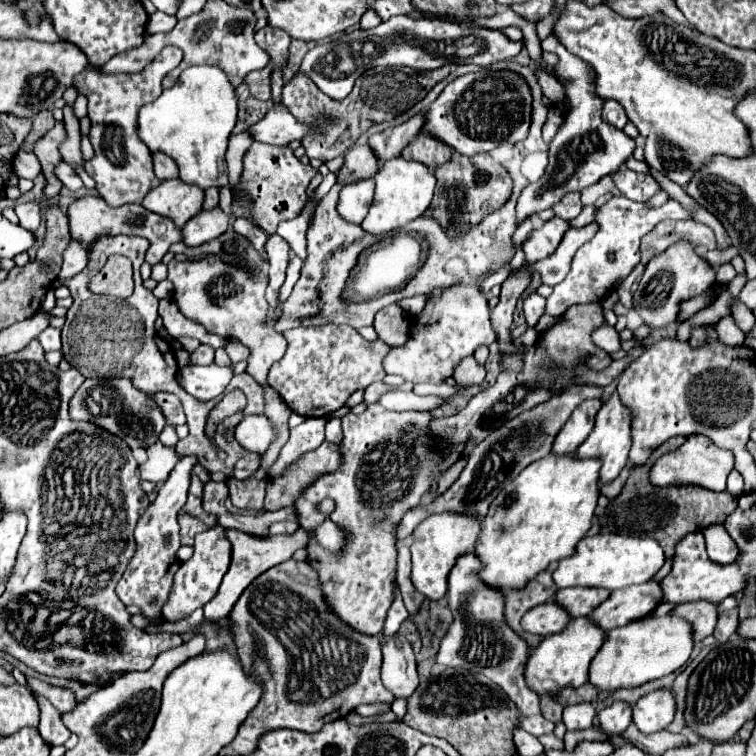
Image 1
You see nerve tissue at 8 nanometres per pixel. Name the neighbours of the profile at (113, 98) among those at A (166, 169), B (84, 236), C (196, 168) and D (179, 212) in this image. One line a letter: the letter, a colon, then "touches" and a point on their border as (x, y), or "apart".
A: touches (153, 168)
B: touches (115, 206)
C: touches (137, 122)
D: touches (150, 190)

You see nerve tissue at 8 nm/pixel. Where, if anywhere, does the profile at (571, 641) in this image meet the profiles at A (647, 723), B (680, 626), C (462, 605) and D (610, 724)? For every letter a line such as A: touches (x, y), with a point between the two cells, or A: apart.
A: apart
B: touches (594, 656)
C: touches (525, 679)
D: apart

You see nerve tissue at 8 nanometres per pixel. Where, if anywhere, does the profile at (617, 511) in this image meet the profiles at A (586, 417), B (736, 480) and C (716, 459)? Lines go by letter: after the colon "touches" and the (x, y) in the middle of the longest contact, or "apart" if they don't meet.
A: apart
B: touches (729, 493)
C: touches (678, 483)

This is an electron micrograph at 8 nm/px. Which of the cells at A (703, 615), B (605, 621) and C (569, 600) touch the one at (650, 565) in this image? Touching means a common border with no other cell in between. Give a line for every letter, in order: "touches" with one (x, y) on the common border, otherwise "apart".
A: apart
B: touches (631, 584)
C: touches (586, 586)

